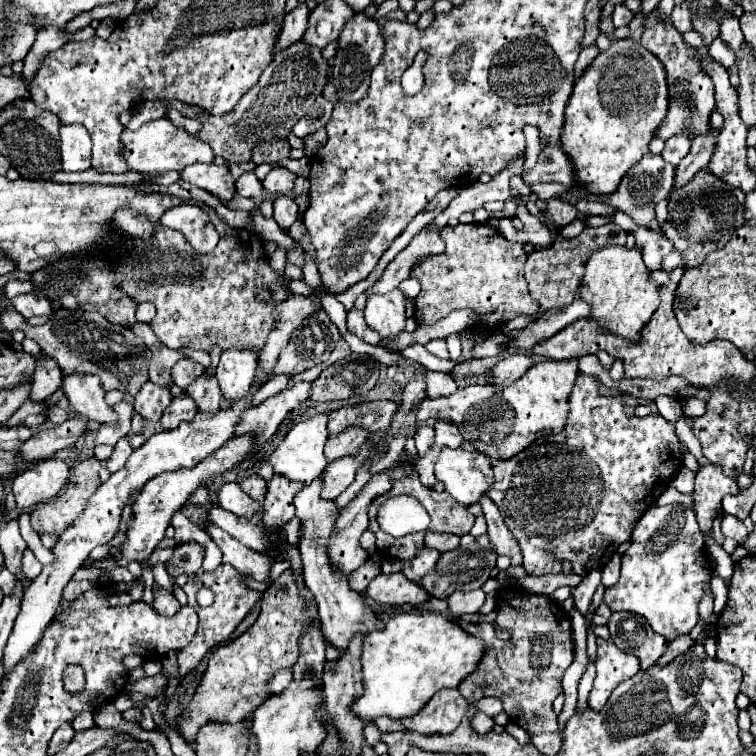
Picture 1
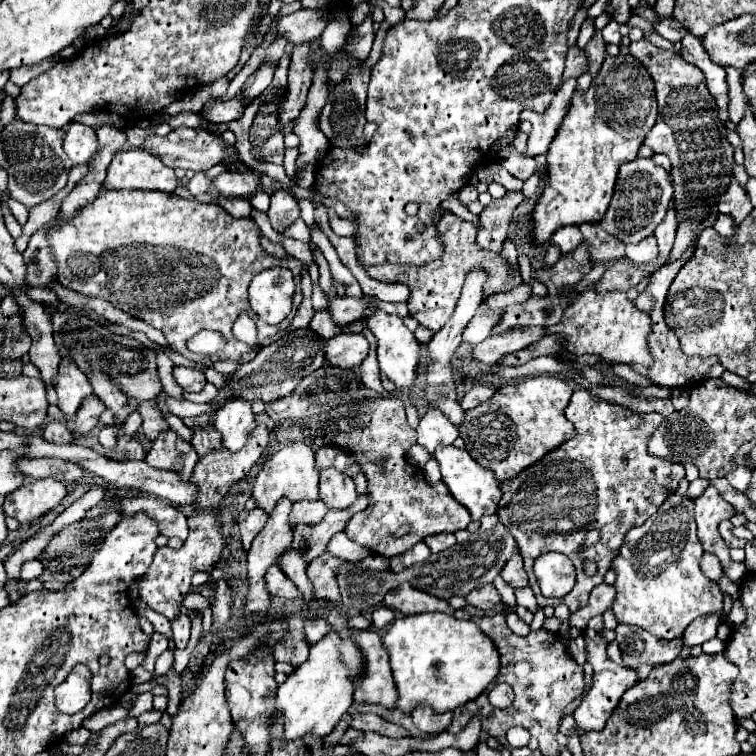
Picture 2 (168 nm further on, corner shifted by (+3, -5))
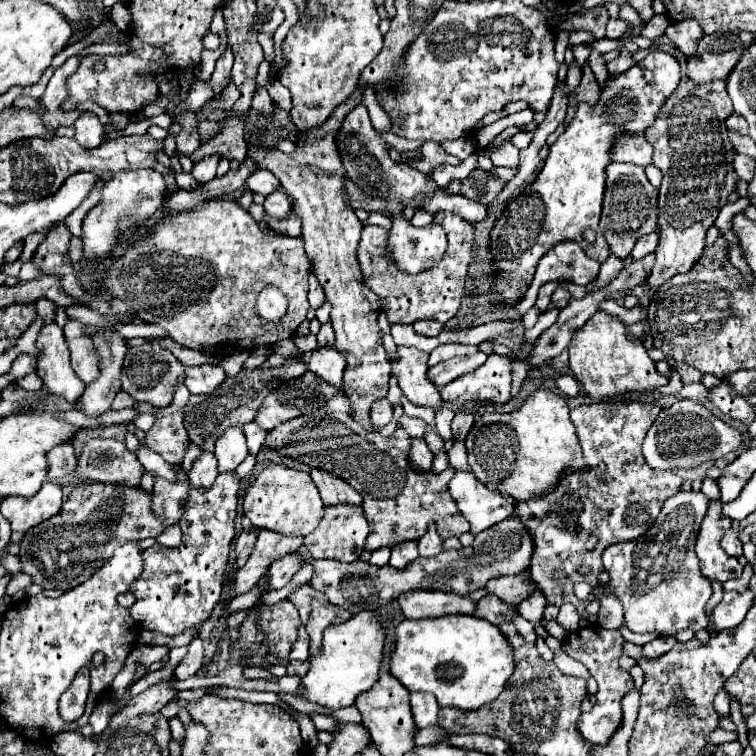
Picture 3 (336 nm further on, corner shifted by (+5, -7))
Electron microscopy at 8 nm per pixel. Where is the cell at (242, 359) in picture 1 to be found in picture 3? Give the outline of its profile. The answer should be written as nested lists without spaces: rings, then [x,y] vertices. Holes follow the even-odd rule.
[[[230,426],[224,430],[224,434],[216,440],[214,454],[218,458],[218,470],[228,472],[236,470],[238,464],[246,458],[246,436],[242,432],[242,426]]]

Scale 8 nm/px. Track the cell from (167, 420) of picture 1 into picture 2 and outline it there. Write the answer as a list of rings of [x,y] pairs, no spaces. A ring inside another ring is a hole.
[[[166,430],[160,432],[160,436],[154,440],[146,462],[152,468],[172,470],[182,480],[188,480],[192,476],[194,464],[198,462],[198,454],[194,452],[192,444],[184,442],[174,430]]]

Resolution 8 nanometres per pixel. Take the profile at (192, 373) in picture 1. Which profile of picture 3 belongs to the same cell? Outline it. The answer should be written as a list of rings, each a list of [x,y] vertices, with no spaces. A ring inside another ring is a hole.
[[[210,364],[186,366],[184,386],[192,394],[212,394],[224,382],[224,378],[226,378],[226,374],[220,366],[210,366]]]

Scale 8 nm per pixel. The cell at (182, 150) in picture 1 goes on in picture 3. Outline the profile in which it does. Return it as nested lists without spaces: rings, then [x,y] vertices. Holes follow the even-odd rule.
[[[152,168],[140,170],[122,170],[116,172],[102,188],[102,200],[96,204],[82,222],[82,240],[84,240],[84,256],[86,258],[102,258],[106,256],[118,242],[120,230],[130,230],[132,226],[140,226],[148,220],[158,206],[164,204],[166,198],[166,182],[164,176]]]

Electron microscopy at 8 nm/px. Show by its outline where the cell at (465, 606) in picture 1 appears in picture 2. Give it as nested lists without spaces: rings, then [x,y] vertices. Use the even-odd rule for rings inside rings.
[[[486,584],[486,586],[476,588],[474,592],[470,592],[466,596],[466,600],[470,602],[470,606],[474,606],[478,610],[490,610],[500,602],[500,594],[494,588],[494,584]]]

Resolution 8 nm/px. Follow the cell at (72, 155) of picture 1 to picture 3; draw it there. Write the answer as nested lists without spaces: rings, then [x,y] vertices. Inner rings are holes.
[[[84,112],[76,122],[74,122],[74,128],[76,128],[76,142],[82,146],[82,148],[96,148],[102,144],[102,136],[104,136],[104,126],[102,122],[98,120],[96,114],[92,112]]]

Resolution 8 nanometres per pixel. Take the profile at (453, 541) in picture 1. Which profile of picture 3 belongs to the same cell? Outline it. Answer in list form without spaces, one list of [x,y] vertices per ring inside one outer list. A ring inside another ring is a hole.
[[[432,528],[428,530],[420,540],[418,540],[418,550],[420,550],[420,556],[436,556],[442,552],[442,538],[440,534]]]

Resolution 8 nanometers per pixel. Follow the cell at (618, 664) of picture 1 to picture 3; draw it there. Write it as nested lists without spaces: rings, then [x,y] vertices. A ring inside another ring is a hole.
[[[598,624],[586,626],[586,628],[576,630],[576,632],[570,632],[568,638],[566,638],[564,648],[566,648],[568,656],[582,662],[590,670],[594,680],[598,682],[594,708],[588,714],[580,714],[580,718],[576,722],[580,734],[592,744],[606,744],[610,740],[610,736],[616,732],[616,728],[620,726],[620,720],[622,720],[620,700],[630,688],[634,688],[634,682],[632,682],[630,674],[624,672],[618,666],[618,658],[622,654],[622,644],[624,644],[624,638],[620,636],[618,630],[606,630],[606,628],[598,626]]]

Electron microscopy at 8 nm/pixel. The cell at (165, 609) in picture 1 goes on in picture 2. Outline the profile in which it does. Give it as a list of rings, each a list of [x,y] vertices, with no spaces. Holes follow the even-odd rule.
[[[180,614],[178,620],[172,622],[172,634],[174,634],[174,642],[176,648],[186,648],[188,640],[190,640],[190,618],[186,614]]]

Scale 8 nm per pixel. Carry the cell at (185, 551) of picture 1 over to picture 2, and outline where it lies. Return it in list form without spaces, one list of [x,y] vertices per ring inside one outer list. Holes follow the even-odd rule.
[[[258,426],[252,436],[248,438],[248,444],[240,452],[228,452],[224,446],[214,450],[212,454],[206,454],[204,458],[198,460],[194,466],[194,472],[190,476],[190,484],[198,488],[196,494],[196,514],[188,518],[190,534],[180,549],[172,549],[168,546],[158,548],[154,554],[153,562],[144,574],[142,582],[138,582],[138,592],[140,600],[148,604],[154,612],[164,614],[168,620],[176,620],[182,608],[182,602],[186,594],[192,592],[192,576],[196,572],[204,572],[208,568],[214,568],[222,560],[222,550],[224,550],[224,538],[220,534],[220,502],[226,498],[230,486],[238,480],[242,480],[250,468],[258,462],[262,456],[264,448],[268,444],[268,430],[264,426]]]

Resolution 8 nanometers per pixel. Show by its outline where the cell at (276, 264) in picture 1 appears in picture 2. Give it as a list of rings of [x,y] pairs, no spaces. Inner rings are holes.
[[[252,208],[251,217],[256,222],[265,237],[273,243],[282,244],[284,236],[282,233],[278,233],[272,228],[267,213],[260,212]]]

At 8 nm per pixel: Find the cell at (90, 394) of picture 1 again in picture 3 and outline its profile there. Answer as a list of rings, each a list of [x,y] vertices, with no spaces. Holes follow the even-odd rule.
[[[58,324],[44,326],[38,344],[42,354],[38,356],[36,374],[42,378],[44,388],[50,394],[64,398],[68,404],[78,402],[84,390],[84,382],[74,374],[70,366],[70,350],[64,340],[64,332]]]

